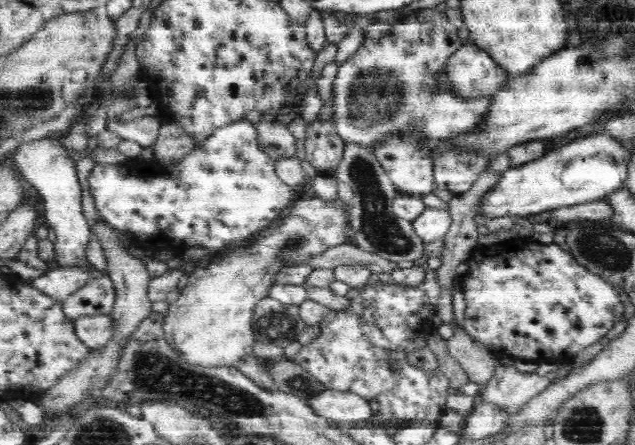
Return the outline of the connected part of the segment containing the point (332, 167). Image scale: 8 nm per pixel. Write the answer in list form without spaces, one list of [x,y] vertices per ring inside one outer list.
[[[319,120],[308,123],[304,138],[306,160],[321,175],[335,176],[345,155],[345,142],[335,135],[335,126]]]

